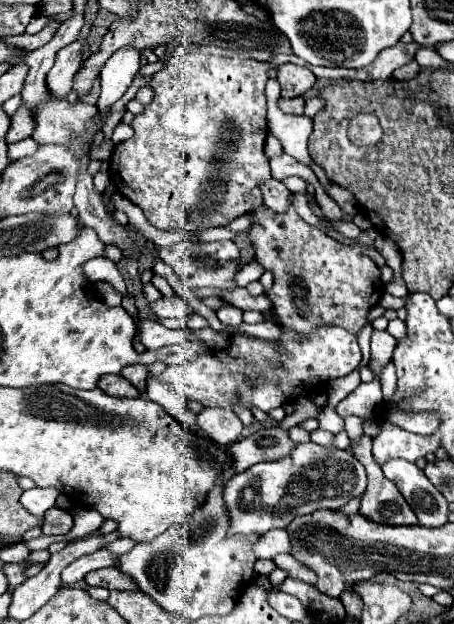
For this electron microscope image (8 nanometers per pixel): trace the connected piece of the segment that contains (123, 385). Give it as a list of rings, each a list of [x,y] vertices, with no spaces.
[[[104,374],[98,380],[98,388],[106,392],[108,396],[118,396],[118,398],[138,398],[140,392],[134,390],[134,386],[120,374]]]

